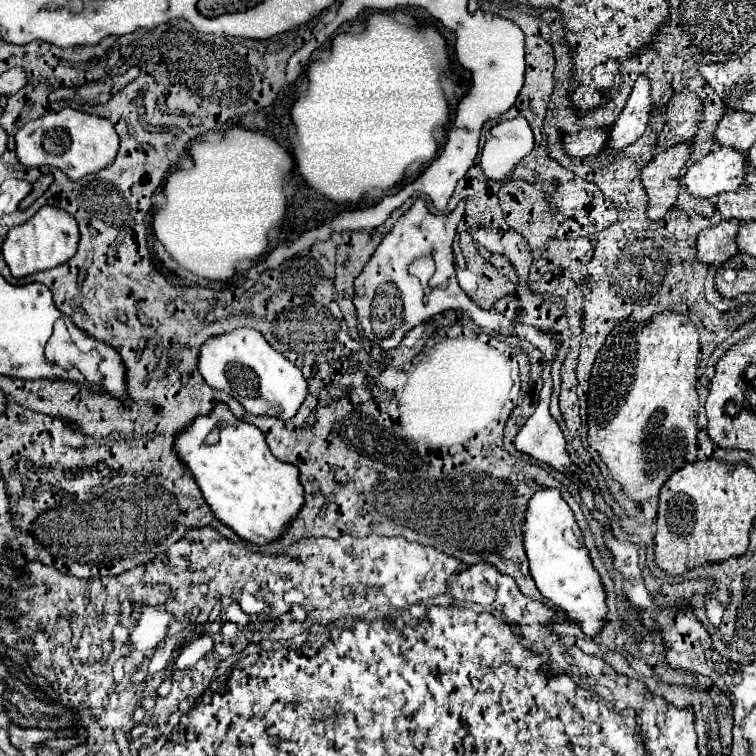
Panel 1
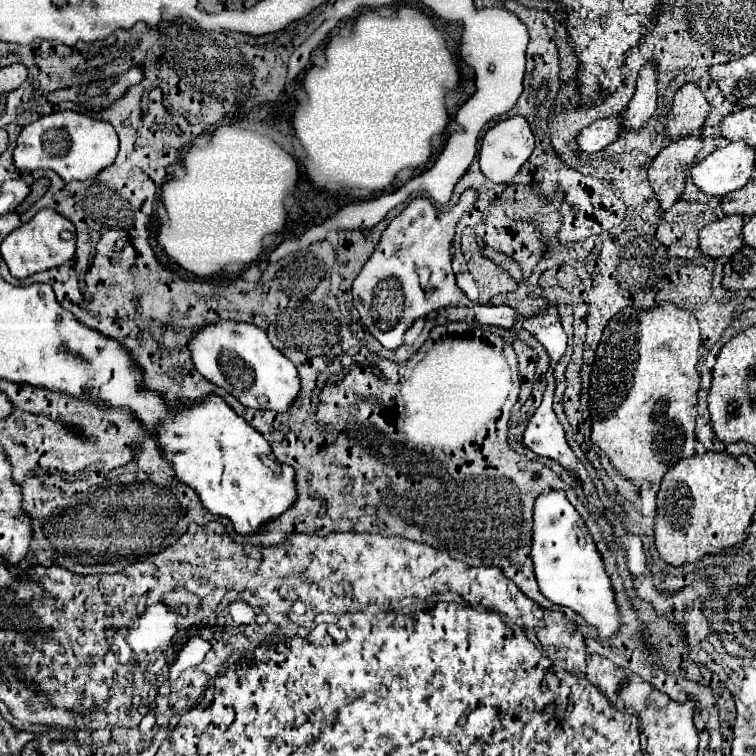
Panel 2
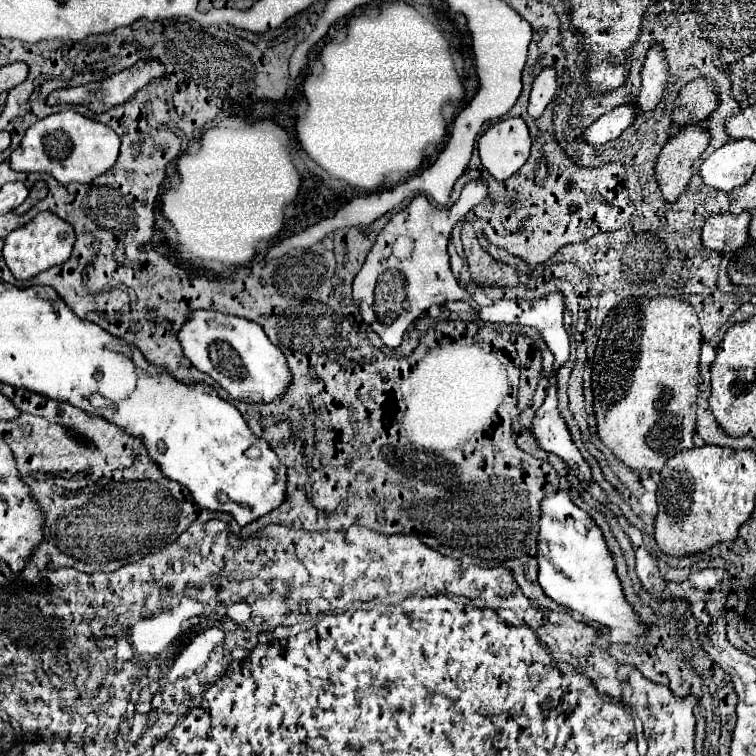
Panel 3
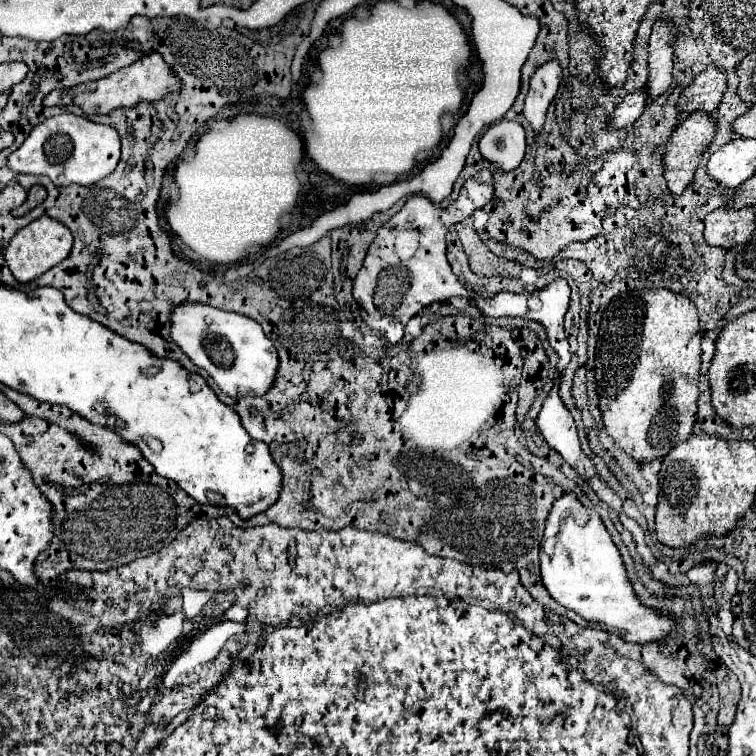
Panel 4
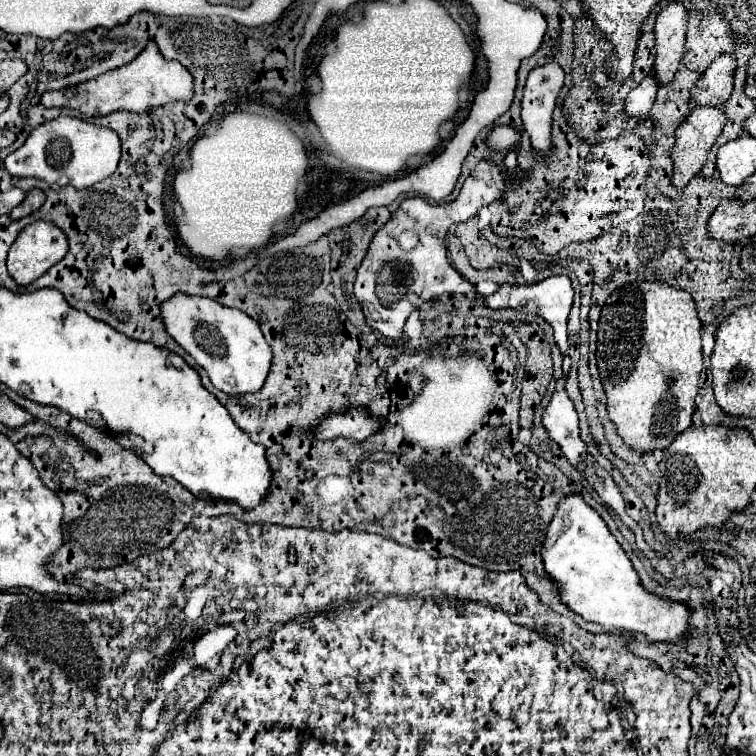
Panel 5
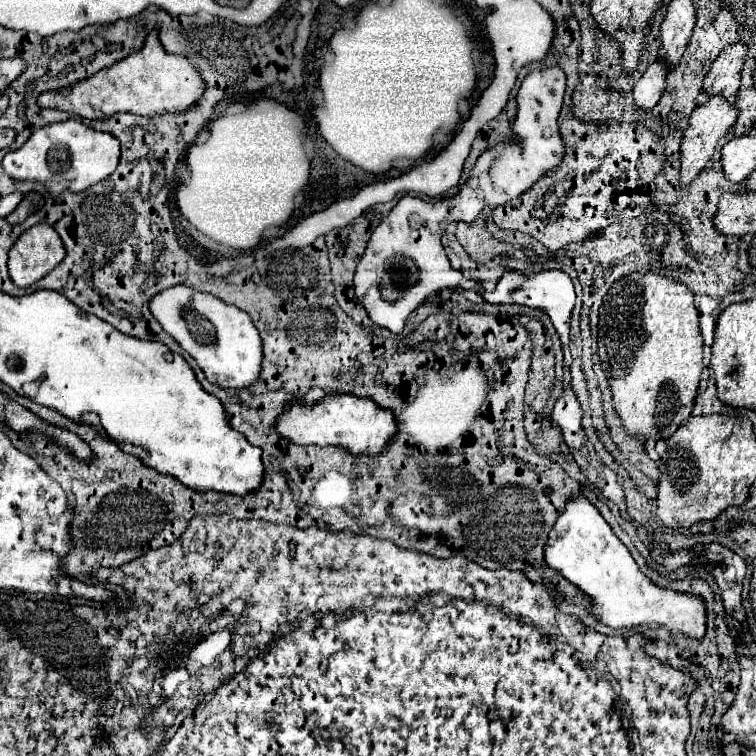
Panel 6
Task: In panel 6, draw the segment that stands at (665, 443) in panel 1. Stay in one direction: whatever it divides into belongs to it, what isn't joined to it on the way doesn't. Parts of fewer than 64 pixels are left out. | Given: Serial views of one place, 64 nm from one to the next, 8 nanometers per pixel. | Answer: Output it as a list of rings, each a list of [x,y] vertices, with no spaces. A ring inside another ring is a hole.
[[[634,272],[618,280],[600,306],[598,356],[612,390],[612,406],[626,434],[636,436],[640,442],[668,440],[680,424],[688,422],[702,374],[702,336],[698,330],[694,294],[684,284],[652,272]]]

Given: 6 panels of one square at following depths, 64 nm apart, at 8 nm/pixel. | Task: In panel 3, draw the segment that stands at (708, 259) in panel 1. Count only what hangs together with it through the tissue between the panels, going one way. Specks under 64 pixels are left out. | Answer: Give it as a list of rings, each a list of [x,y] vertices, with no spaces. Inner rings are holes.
[[[750,212],[742,214],[716,214],[710,216],[702,226],[702,244],[708,250],[716,250],[720,254],[738,250],[748,240],[748,220]]]

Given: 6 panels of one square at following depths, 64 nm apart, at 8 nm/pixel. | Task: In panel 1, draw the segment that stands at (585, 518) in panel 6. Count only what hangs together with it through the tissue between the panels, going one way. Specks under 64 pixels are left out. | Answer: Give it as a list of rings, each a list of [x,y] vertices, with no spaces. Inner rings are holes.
[[[542,488],[528,500],[524,512],[524,550],[530,562],[530,574],[540,594],[548,598],[570,624],[582,628],[588,638],[598,634],[604,628],[606,594],[600,576],[590,562],[588,550],[582,544],[580,528],[572,510],[556,488]]]

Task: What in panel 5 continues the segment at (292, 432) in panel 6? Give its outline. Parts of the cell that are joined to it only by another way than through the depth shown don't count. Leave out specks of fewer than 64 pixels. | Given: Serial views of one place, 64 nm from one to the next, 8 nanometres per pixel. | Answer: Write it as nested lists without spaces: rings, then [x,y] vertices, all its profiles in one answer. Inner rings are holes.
[[[352,408],[344,414],[330,414],[316,428],[316,438],[332,440],[338,436],[366,440],[380,430],[380,422],[372,420],[364,408]]]

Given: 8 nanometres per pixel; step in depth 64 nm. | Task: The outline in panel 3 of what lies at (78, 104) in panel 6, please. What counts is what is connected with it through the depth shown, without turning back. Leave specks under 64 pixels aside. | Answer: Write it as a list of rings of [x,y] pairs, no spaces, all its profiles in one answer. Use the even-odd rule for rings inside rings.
[[[140,60],[140,62],[134,64],[132,68],[122,70],[122,72],[118,72],[118,74],[114,74],[114,76],[102,80],[102,82],[90,82],[88,86],[56,90],[56,92],[52,92],[52,94],[48,96],[46,102],[48,102],[50,106],[54,106],[54,104],[84,104],[84,106],[88,106],[88,108],[94,110],[94,112],[106,112],[106,110],[112,108],[112,106],[120,106],[120,104],[128,102],[128,100],[136,94],[136,90],[140,90],[140,88],[146,86],[152,78],[162,76],[162,74],[164,74],[164,68],[162,68],[162,64],[160,64],[158,60],[152,60],[152,62]]]

